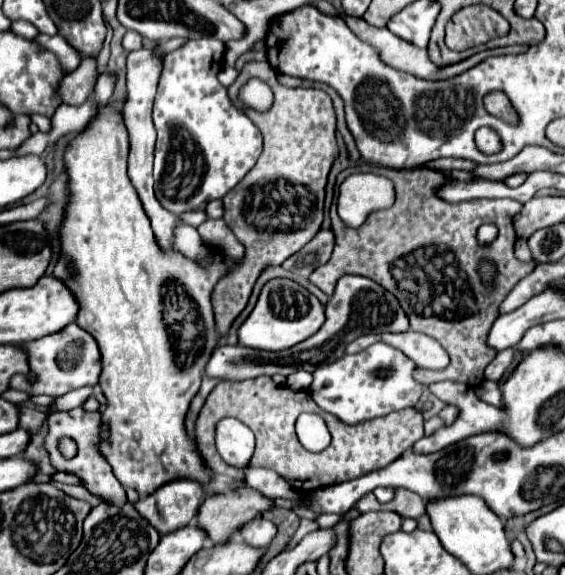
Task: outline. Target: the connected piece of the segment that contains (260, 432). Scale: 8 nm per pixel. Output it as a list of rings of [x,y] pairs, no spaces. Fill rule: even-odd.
[[[255,377],[239,383],[231,381],[221,381],[211,395],[207,397],[207,403],[203,405],[199,419],[197,419],[197,429],[195,429],[195,439],[199,445],[199,451],[213,471],[215,485],[209,485],[216,493],[221,493],[236,486],[228,485],[233,482],[243,482],[245,479],[245,469],[241,467],[231,467],[223,463],[221,455],[215,449],[215,425],[223,417],[235,417],[243,421],[245,425],[251,427],[257,439],[255,453],[249,461],[249,467],[267,467],[275,473],[279,473],[295,491],[305,491],[313,489],[313,485],[333,485],[341,481],[349,481],[353,477],[367,475],[371,471],[387,467],[387,463],[393,463],[399,455],[403,455],[405,449],[409,449],[417,439],[423,437],[423,415],[415,413],[413,407],[371,419],[359,425],[347,425],[333,417],[331,413],[321,411],[311,395],[307,391],[291,391],[285,385],[275,385],[271,377]],[[299,413],[317,413],[325,419],[329,431],[331,431],[331,445],[321,451],[321,453],[311,453],[307,451],[295,433],[295,421]]]

